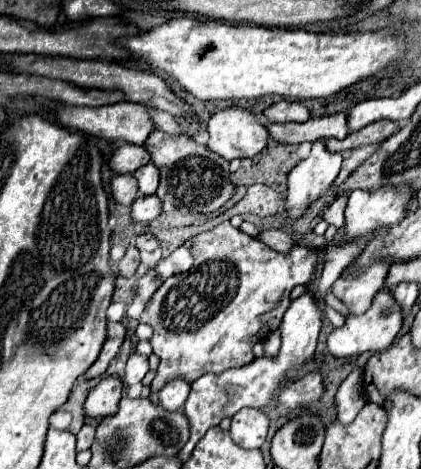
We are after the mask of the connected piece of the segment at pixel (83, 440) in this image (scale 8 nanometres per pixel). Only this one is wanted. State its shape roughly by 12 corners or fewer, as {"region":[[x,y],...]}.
{"region":[[84,424],[76,434],[78,450],[90,448],[94,426]]}

